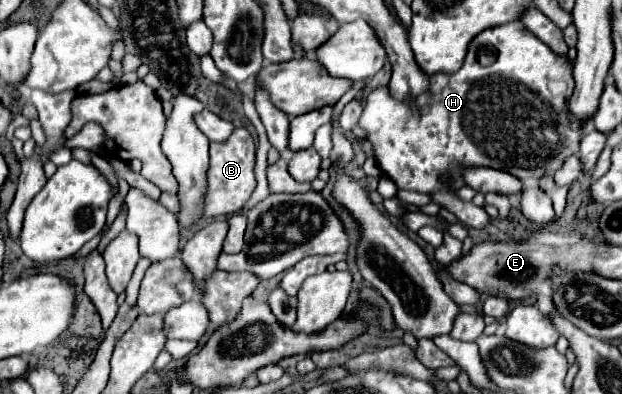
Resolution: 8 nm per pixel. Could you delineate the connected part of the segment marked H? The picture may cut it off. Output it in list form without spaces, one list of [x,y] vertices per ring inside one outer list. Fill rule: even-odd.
[[[515,20],[511,24],[501,24],[501,26],[489,28],[487,32],[477,34],[473,38],[473,42],[469,44],[469,52],[467,52],[467,58],[465,58],[465,64],[461,66],[461,70],[455,72],[455,74],[443,74],[443,72],[431,74],[429,76],[429,88],[427,88],[427,92],[419,94],[413,100],[397,100],[397,98],[393,98],[387,86],[379,86],[373,92],[369,92],[365,110],[363,110],[361,120],[359,120],[359,126],[367,132],[365,138],[373,146],[373,154],[375,154],[375,160],[377,160],[381,172],[385,172],[399,186],[399,190],[415,190],[415,192],[425,192],[425,194],[433,194],[435,190],[459,190],[463,186],[463,174],[461,174],[461,170],[463,168],[477,168],[477,166],[505,170],[505,172],[517,176],[519,180],[527,180],[527,178],[539,180],[539,178],[543,178],[547,174],[553,174],[553,172],[561,170],[561,166],[565,164],[565,160],[569,156],[573,156],[573,154],[579,152],[579,144],[581,144],[581,138],[583,138],[583,126],[585,126],[585,122],[579,120],[575,114],[571,114],[569,108],[567,108],[567,102],[569,102],[569,98],[573,94],[573,88],[575,88],[571,72],[573,72],[573,62],[567,56],[555,54],[547,44],[543,44],[537,36],[533,36],[525,28],[525,24],[521,20]],[[481,46],[493,46],[497,50],[497,60],[491,66],[481,66],[477,62],[477,50]]]

